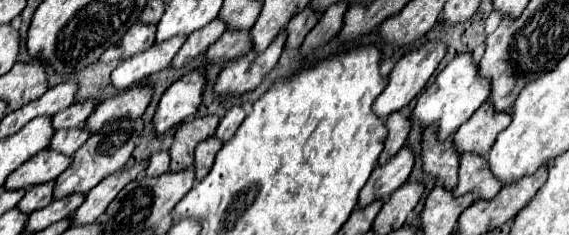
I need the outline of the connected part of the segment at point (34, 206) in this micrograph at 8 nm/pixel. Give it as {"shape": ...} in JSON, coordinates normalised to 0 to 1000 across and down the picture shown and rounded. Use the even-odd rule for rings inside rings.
{"shape":[[[97,766],[51,800],[47,826],[40,834],[40,851],[30,868],[30,885],[44,911],[54,911],[54,902],[83,877],[93,851],[93,791],[97,791]]]}

